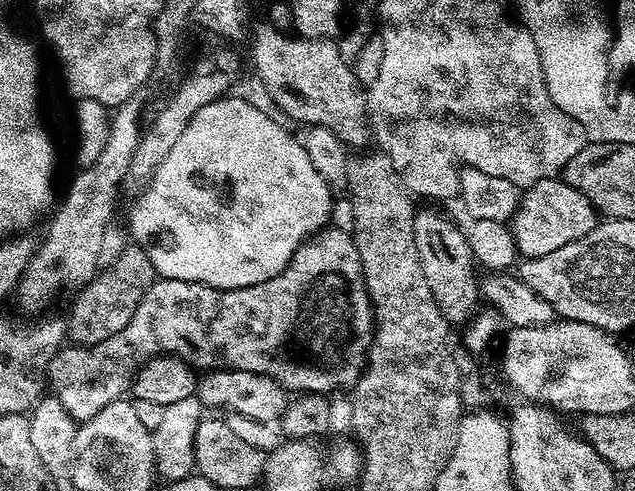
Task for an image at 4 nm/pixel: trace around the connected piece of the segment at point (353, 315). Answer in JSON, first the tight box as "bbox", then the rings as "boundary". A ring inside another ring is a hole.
{"bbox":[48,225,374,423],"boundary":[[[336,225],[327,227],[321,232],[314,234],[309,240],[302,242],[301,247],[288,263],[288,267],[281,273],[273,276],[272,279],[266,280],[264,283],[254,284],[252,287],[244,287],[238,289],[216,289],[200,284],[197,281],[186,280],[168,280],[159,278],[146,290],[146,294],[142,297],[140,307],[136,307],[136,315],[132,315],[132,319],[128,323],[128,327],[124,327],[124,331],[116,331],[116,335],[112,335],[108,339],[104,339],[95,345],[76,345],[67,344],[58,350],[53,357],[50,358],[48,366],[48,389],[53,396],[58,398],[58,402],[64,407],[64,411],[68,411],[68,415],[74,418],[75,422],[81,423],[92,419],[92,415],[96,415],[102,409],[109,409],[113,401],[119,400],[123,396],[122,393],[131,388],[134,380],[134,374],[138,372],[138,368],[150,361],[153,357],[161,357],[163,355],[176,356],[182,361],[188,362],[193,368],[204,371],[213,371],[217,368],[226,368],[234,370],[252,371],[254,374],[263,374],[266,377],[274,379],[283,389],[293,391],[296,389],[299,394],[321,393],[325,395],[333,395],[337,389],[353,390],[358,384],[358,380],[362,378],[362,370],[368,364],[370,355],[370,346],[374,343],[374,306],[370,304],[370,296],[366,290],[362,268],[360,267],[360,255],[354,246],[353,236],[349,232],[346,233],[342,229],[336,228]]]}

